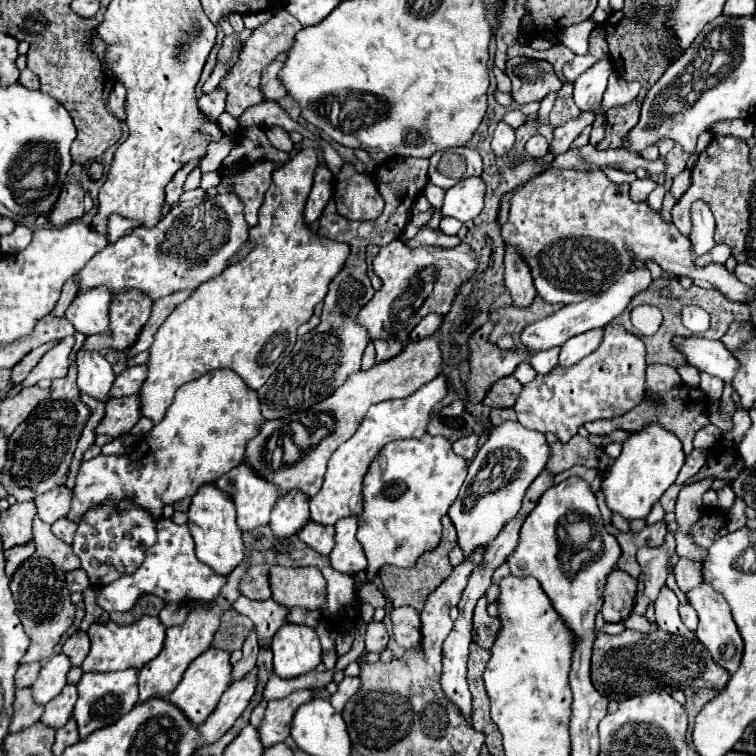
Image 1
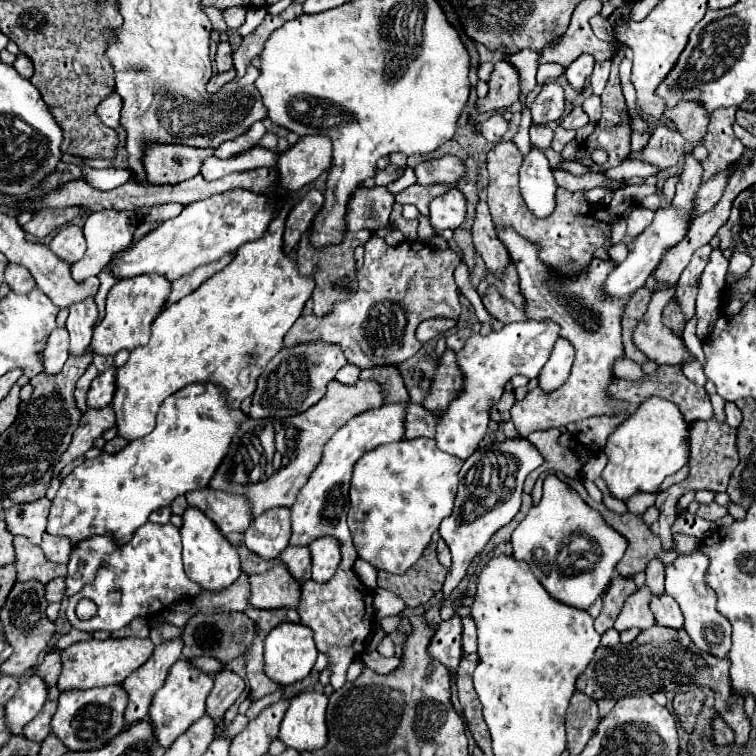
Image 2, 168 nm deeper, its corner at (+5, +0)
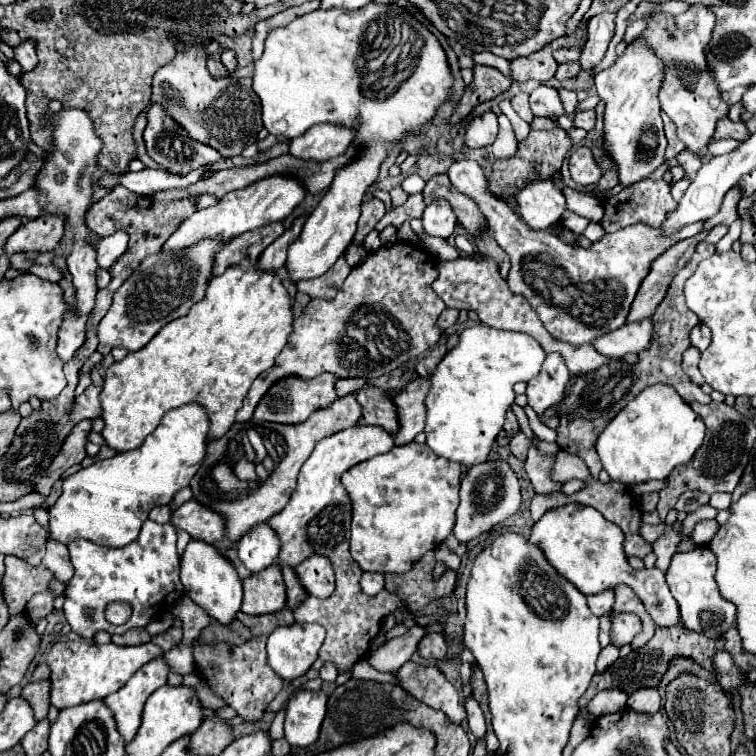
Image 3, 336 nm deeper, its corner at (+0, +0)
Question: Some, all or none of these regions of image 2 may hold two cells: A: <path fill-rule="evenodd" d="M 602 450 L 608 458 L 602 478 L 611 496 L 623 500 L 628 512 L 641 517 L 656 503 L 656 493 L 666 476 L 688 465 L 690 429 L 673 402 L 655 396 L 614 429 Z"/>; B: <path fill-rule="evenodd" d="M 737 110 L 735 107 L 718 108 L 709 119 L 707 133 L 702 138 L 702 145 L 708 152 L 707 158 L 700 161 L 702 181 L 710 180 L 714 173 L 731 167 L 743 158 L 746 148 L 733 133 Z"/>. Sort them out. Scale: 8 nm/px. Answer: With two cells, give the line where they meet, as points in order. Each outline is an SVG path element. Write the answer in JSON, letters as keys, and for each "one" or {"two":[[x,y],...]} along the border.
{"A":{"two":[[655,493],[639,491],[631,495],[624,502]]},"B":"one"}

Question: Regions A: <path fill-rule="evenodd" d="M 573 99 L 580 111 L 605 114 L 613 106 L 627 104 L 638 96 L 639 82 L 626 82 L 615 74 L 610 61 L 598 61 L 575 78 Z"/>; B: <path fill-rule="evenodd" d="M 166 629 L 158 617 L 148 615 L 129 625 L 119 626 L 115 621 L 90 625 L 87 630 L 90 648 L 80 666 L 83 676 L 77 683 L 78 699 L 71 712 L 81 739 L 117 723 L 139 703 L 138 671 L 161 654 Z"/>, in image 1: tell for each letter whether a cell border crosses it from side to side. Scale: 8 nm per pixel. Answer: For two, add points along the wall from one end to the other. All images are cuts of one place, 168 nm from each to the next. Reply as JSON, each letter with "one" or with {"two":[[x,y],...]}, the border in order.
{"A":{"two":[[612,70],[601,96],[599,104],[600,113]]},"B":{"two":[[137,671],[133,667],[129,667],[126,670],[89,671],[83,673]]}}

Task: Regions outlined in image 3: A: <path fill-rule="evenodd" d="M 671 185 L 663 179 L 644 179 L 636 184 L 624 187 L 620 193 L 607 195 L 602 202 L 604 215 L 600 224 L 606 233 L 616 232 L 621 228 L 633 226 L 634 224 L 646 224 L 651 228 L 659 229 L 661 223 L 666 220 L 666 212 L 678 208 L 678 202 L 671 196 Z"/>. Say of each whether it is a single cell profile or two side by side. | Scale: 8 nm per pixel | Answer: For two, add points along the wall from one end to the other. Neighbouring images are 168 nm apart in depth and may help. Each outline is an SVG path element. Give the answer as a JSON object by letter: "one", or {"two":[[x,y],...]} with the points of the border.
{"A":"one"}

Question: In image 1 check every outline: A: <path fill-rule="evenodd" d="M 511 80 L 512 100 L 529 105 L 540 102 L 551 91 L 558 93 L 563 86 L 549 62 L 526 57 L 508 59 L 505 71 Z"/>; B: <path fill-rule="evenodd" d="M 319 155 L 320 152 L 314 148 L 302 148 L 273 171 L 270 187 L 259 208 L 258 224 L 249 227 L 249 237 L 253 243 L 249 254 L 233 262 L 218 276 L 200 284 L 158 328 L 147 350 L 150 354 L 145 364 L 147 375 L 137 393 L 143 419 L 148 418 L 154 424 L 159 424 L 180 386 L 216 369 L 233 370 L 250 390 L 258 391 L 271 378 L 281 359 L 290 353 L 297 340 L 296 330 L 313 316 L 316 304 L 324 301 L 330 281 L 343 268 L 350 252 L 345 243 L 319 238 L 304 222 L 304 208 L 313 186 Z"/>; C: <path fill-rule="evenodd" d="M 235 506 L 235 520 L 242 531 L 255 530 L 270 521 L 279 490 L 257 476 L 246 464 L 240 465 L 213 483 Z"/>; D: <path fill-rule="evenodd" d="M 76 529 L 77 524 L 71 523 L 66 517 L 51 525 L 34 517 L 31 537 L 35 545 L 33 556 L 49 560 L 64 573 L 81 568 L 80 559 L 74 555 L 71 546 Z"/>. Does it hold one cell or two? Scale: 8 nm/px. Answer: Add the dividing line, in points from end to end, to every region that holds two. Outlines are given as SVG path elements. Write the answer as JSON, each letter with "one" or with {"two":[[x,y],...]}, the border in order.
{"A":"one","B":"one","C":"one","D":{"two":[[51,525],[51,533],[70,545]]}}

